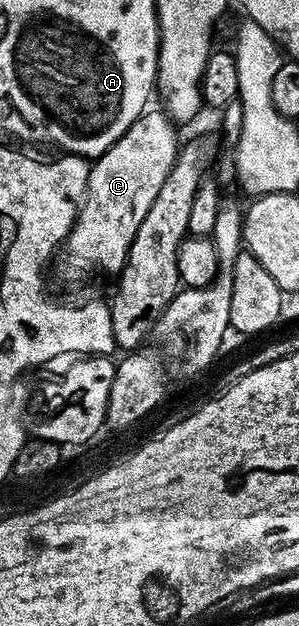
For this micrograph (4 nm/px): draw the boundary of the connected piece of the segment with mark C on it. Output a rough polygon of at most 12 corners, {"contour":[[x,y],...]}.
{"contour":[[143,112],[90,164],[56,265],[117,277],[180,151]]}

